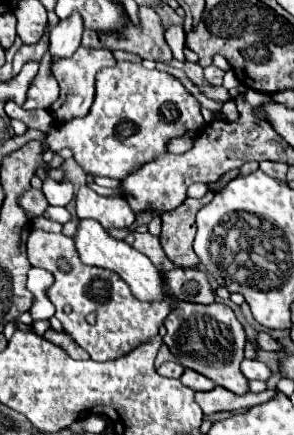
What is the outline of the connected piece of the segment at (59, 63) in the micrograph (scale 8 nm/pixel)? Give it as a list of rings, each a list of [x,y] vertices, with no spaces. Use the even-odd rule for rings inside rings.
[[[83,46],[69,58],[53,60],[51,72],[57,78],[59,88],[61,88],[59,100],[55,100],[55,104],[51,104],[47,108],[47,112],[53,116],[53,120],[57,124],[63,124],[63,122],[69,122],[71,118],[87,116],[87,110],[91,108],[93,98],[95,98],[95,74],[97,74],[97,70],[101,66],[113,66],[113,64],[115,64],[115,58],[113,58],[111,50],[91,50],[91,48],[83,48]]]

